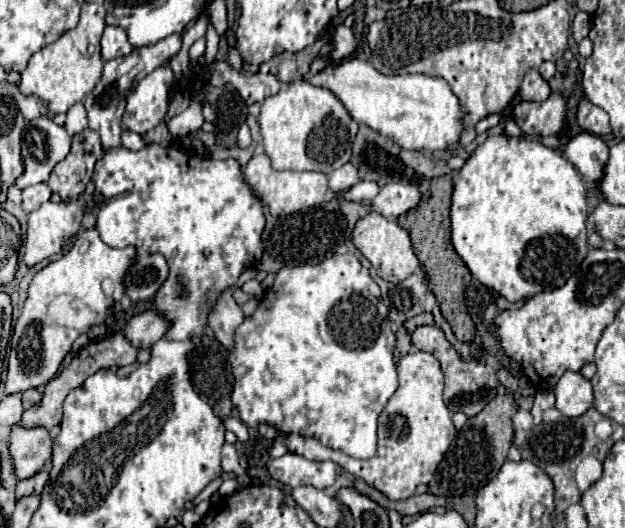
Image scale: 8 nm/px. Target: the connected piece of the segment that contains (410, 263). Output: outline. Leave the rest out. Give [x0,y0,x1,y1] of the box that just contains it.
[353,210,419,284]

